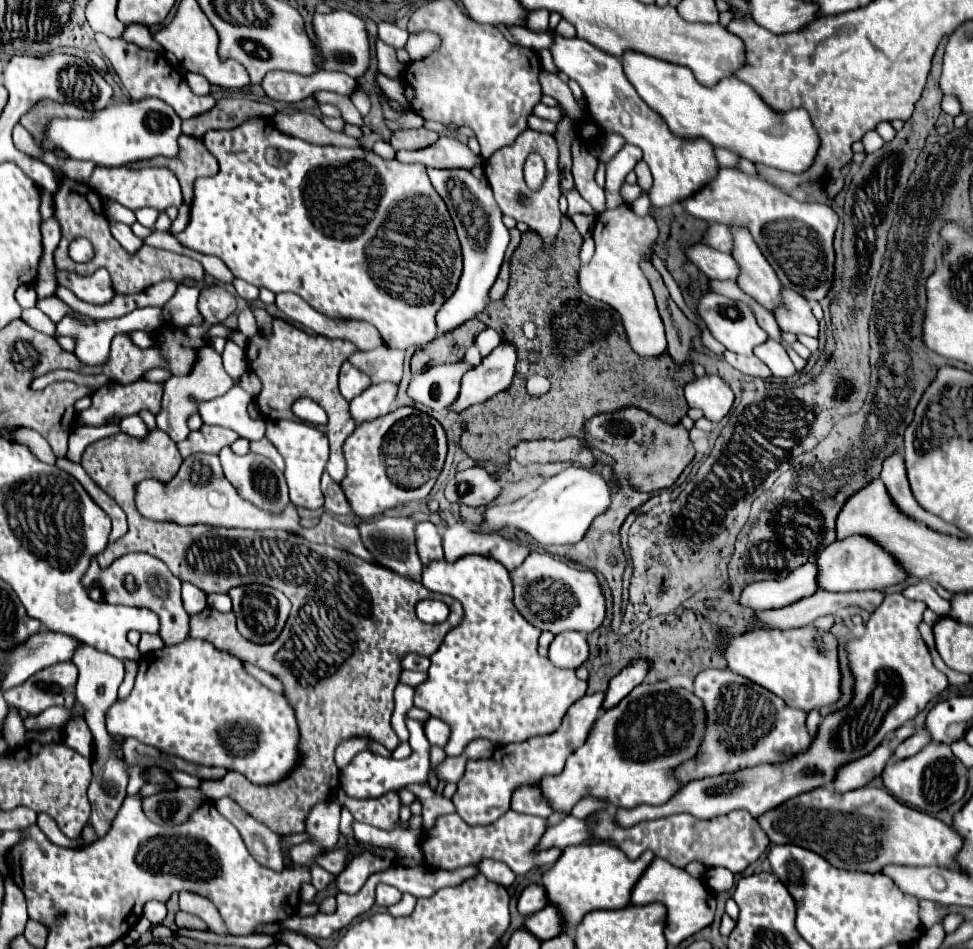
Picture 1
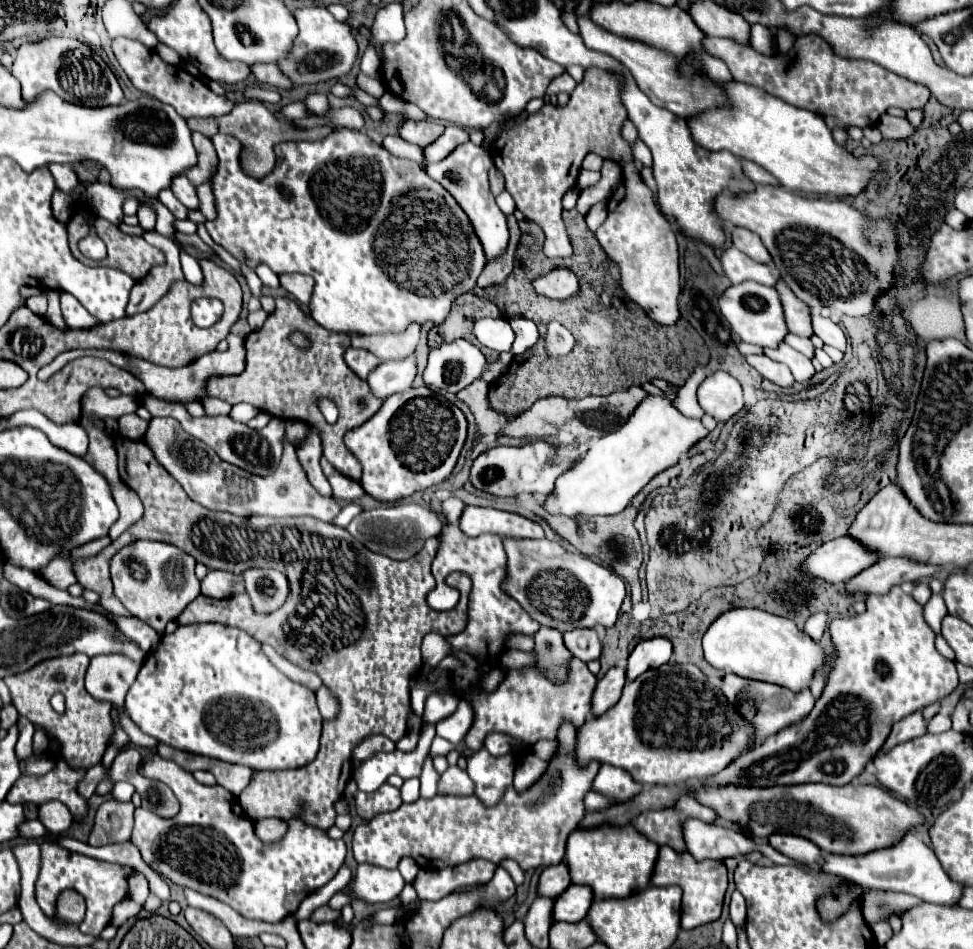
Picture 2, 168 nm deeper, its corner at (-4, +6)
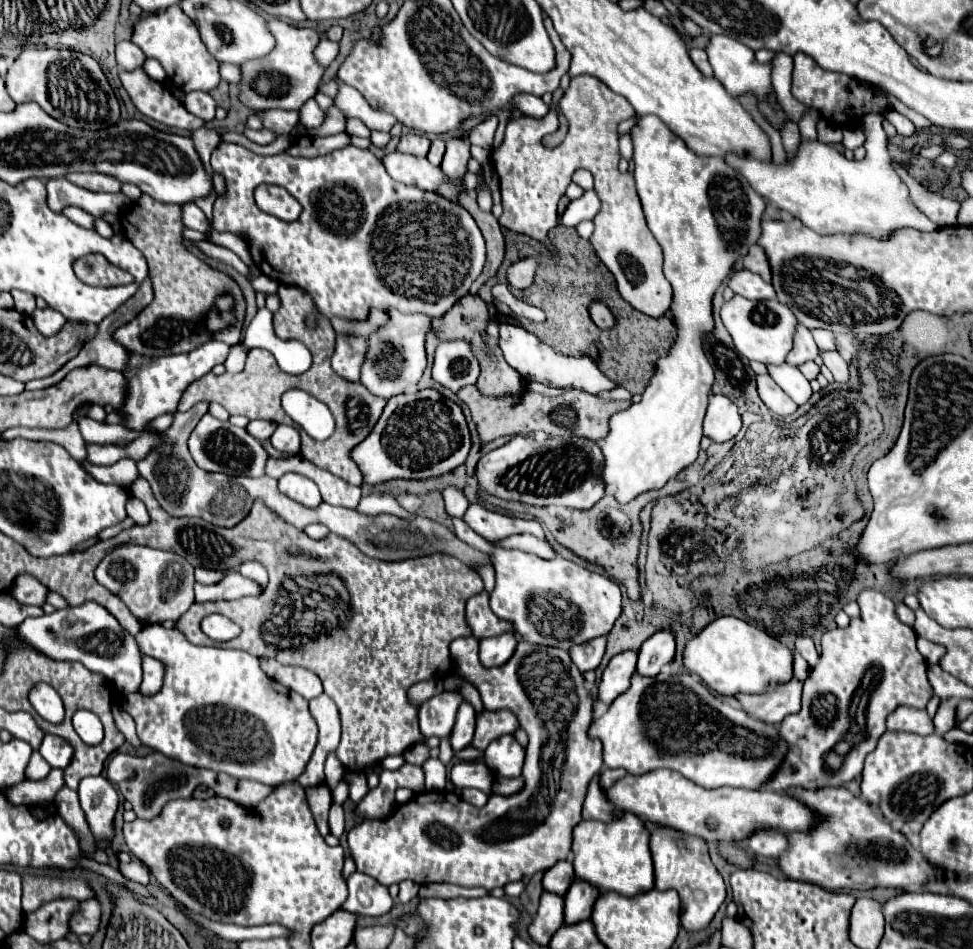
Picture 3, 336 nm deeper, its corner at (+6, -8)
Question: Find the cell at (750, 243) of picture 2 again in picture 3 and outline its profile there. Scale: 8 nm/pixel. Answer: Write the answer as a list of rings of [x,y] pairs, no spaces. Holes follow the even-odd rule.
[[[751,245],[751,249],[747,251],[747,255],[741,259],[743,267],[761,275],[763,279],[771,281],[771,269],[767,269],[767,257],[763,255],[763,249],[759,249],[757,245]]]

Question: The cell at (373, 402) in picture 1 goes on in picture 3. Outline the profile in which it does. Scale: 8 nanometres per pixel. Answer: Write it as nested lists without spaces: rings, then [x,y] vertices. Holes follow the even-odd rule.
[[[389,311],[389,323],[369,339],[369,351],[363,363],[361,383],[375,397],[383,397],[383,399],[389,399],[391,395],[401,395],[401,393],[407,393],[407,389],[413,389],[419,383],[427,365],[423,341],[429,329],[431,329],[431,319],[423,315],[403,315],[399,311]]]

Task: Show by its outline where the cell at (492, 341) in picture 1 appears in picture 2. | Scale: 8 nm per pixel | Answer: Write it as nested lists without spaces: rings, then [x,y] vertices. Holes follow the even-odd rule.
[[[455,339],[435,347],[423,373],[425,385],[437,393],[455,395],[465,385],[481,377],[485,355],[465,339]]]

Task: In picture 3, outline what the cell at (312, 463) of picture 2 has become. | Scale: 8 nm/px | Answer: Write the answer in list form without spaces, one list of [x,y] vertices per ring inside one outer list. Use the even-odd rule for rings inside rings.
[[[289,473],[289,475],[283,475],[279,479],[279,491],[307,507],[317,507],[321,503],[321,495],[319,495],[319,489],[317,485],[303,477],[303,475],[297,475],[297,473]]]

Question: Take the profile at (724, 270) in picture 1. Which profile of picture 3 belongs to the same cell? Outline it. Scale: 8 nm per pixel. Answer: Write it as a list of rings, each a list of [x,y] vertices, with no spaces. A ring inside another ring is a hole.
[[[739,269],[733,271],[727,285],[733,289],[733,293],[743,295],[747,299],[775,299],[775,291],[773,285],[763,281],[759,275],[747,271],[747,269]]]

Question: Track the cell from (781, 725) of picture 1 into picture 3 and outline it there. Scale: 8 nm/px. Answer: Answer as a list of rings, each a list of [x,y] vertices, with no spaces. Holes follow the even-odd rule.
[[[791,679],[791,683],[785,683],[783,687],[773,687],[771,693],[763,695],[737,693],[735,699],[749,717],[767,725],[779,725],[787,715],[793,715],[801,709],[801,687],[803,687],[801,681]]]

